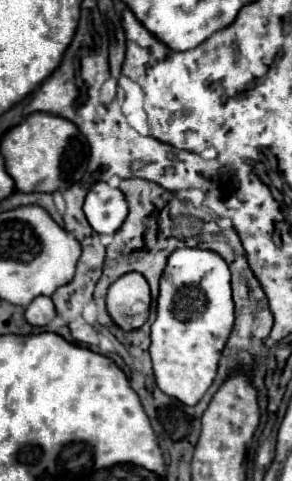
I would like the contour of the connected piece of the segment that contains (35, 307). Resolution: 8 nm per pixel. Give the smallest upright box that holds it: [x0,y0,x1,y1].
[26,297,56,327]

